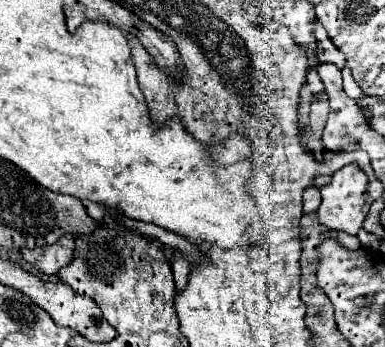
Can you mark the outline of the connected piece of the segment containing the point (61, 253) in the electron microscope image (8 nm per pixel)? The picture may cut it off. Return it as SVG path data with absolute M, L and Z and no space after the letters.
M65 233L57 243L39 249L21 249L23 259L47 275L57 275L57 271L71 263L73 259L73 235Z

